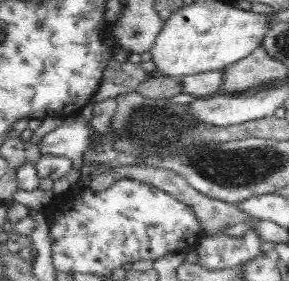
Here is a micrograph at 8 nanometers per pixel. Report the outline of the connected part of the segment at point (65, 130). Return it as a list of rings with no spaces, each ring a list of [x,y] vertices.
[[[82,114],[68,116],[37,144],[39,154],[79,160],[89,148],[89,127]]]

